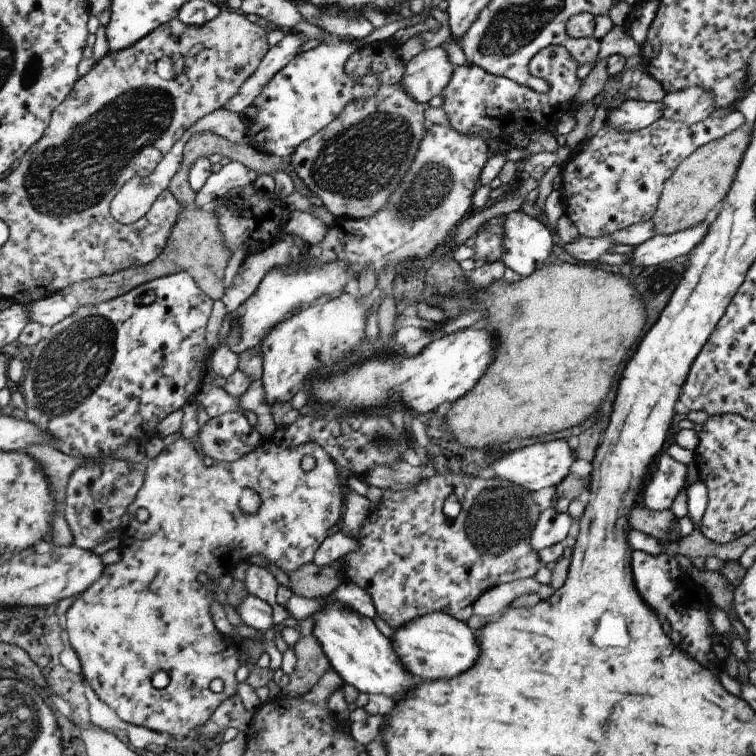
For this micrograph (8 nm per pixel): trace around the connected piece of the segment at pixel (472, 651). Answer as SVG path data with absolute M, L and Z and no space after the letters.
M433 612L404 623L391 638L394 652L405 669L422 681L450 678L474 667L480 647L474 630L448 613Z

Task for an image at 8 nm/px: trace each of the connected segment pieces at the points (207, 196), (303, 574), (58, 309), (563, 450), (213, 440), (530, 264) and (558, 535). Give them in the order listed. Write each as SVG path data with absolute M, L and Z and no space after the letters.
M230 161L217 173L211 173L204 186L196 193L192 207L212 208L216 202L222 202L227 192L236 187L253 184L257 172L241 162Z
M308 563L288 574L292 584L292 592L301 597L328 597L344 580L340 572L332 565L319 567L316 563Z
M56 293L29 303L24 310L29 322L51 327L70 316L77 308L68 303L62 293Z
M556 439L516 450L508 454L508 456L501 457L501 460L498 460L498 462L494 462L492 468L496 472L495 477L516 483L518 486L532 493L540 490L540 488L556 486L556 484L562 482L570 474L570 466L574 464L575 460L577 460L577 456L568 445L568 441L565 439Z
M239 410L209 418L194 441L201 443L202 456L210 456L214 461L232 462L254 450L263 438Z
M522 210L504 217L503 254L501 260L521 278L542 268L552 252L552 234L548 228Z
M556 504L543 510L530 535L531 547L537 551L560 543L574 532L576 522L568 512L558 512Z

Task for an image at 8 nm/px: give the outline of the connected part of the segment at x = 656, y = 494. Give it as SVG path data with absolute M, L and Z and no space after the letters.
M665 449L658 455L656 471L650 474L642 488L645 507L651 511L670 509L672 502L686 484L687 468Z

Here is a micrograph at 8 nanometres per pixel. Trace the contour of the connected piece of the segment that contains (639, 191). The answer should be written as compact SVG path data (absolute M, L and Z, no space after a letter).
M732 111L722 118L710 116L691 125L660 118L650 126L634 132L617 131L604 126L579 153L573 156L567 154L568 160L561 164L562 184L558 194L561 195L563 213L576 225L580 235L590 238L606 237L634 223L650 221L656 212L664 181L668 180L676 167L696 149L740 129L744 123L744 114Z

